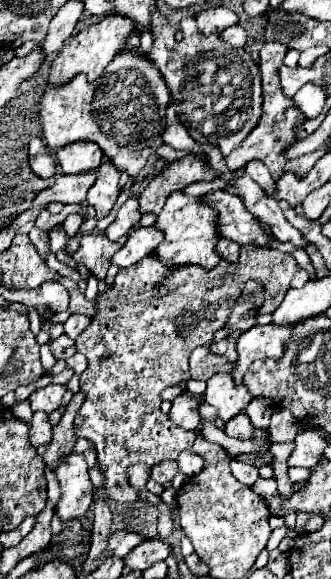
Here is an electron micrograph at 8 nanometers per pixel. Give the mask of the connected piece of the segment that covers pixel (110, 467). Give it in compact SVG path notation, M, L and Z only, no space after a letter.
M241 247L241 257L237 263L221 261L213 269L203 269L197 265L167 269L163 267L155 255L141 259L137 265L129 269L119 269L115 283L109 291L99 293L95 299L95 315L89 327L75 339L77 351L89 359L89 367L81 373L81 391L85 391L87 399L75 417L75 435L93 441L97 449L97 461L105 473L105 495L111 501L127 503L135 501L137 493L127 481L127 467L135 463L155 465L165 459L177 459L181 451L191 451L193 439L197 439L195 431L181 431L163 411L161 411L161 391L169 385L177 385L181 381L191 379L189 375L189 355L195 347L209 347L215 331L223 329L229 313L235 307L235 299L241 295L243 285L249 279L265 283L265 305L261 313L273 313L285 291L289 289L291 277L297 273L297 263L289 253L273 251L263 247L263 263L253 263L247 259L247 253L253 255L253 249L259 253L261 247Z

